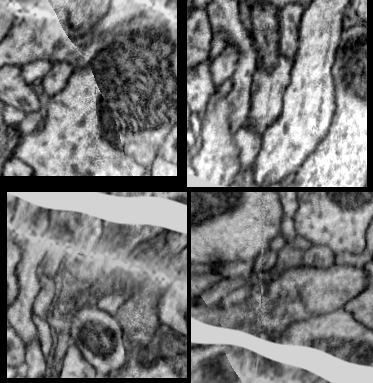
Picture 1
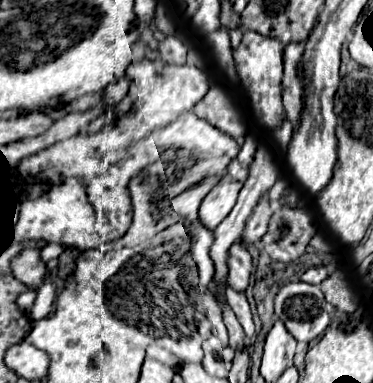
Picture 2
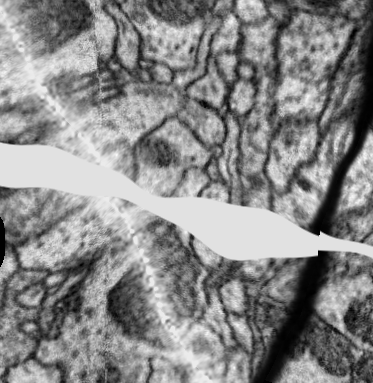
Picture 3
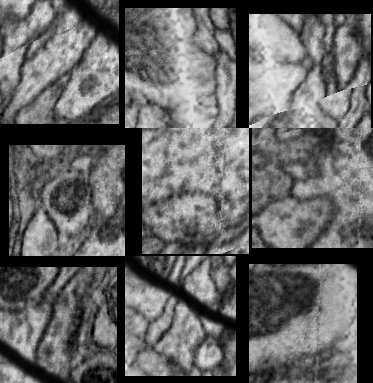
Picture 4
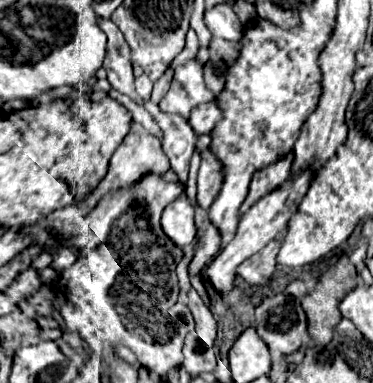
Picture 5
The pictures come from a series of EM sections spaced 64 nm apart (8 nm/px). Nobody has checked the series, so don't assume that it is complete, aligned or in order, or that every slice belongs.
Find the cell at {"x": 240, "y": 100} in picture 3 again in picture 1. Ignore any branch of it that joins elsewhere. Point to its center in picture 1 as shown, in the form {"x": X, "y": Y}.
{"x": 224, "y": 66}

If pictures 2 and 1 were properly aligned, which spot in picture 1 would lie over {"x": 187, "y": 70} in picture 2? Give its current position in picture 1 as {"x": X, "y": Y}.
{"x": 336, "y": 272}

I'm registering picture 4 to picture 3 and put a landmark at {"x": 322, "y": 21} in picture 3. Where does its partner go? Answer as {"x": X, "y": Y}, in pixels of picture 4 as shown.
{"x": 12, "y": 316}

